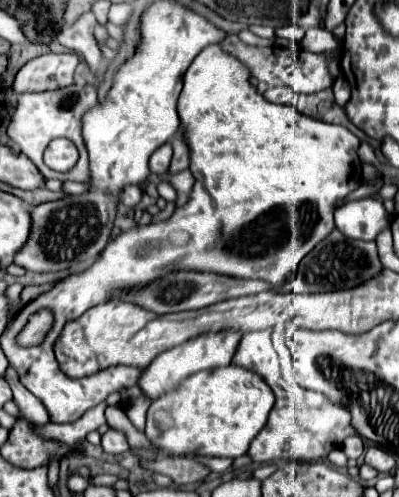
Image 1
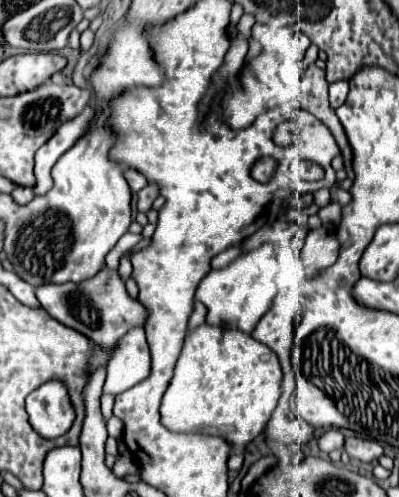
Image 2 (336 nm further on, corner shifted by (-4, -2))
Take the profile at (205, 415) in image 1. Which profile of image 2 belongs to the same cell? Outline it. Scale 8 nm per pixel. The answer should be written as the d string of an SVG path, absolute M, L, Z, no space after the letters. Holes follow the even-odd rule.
M204 323L184 341L174 377L162 397L162 425L174 433L214 435L232 447L246 449L276 409L280 383L282 369L274 351L246 333Z

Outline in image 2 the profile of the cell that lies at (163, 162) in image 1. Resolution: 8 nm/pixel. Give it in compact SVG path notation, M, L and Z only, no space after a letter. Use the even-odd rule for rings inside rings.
M128 169L128 171L124 171L124 175L126 175L126 181L130 183L130 189L132 189L134 193L138 193L142 187L148 185L146 177L144 177L140 171L136 171L136 169Z

